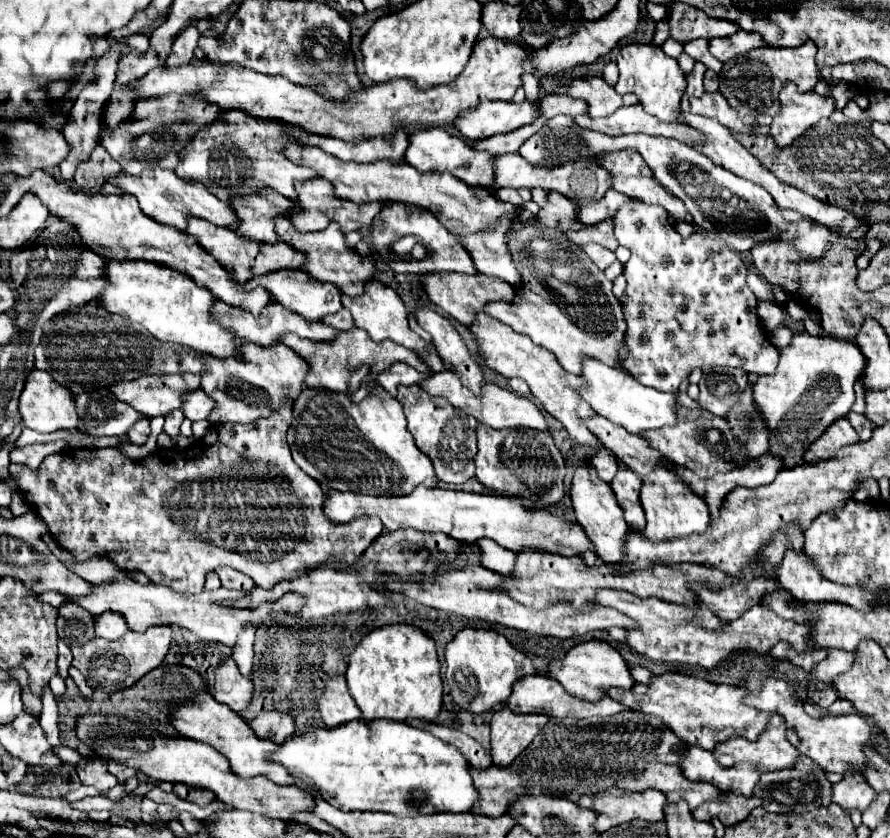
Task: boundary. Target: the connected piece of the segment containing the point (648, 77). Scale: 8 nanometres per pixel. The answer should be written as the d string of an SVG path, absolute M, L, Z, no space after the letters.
M629 44L619 52L617 62L619 62L619 82L615 84L615 90L619 94L627 94L627 92L637 94L641 98L643 108L649 114L657 116L663 122L665 120L675 122L679 116L679 102L681 102L681 96L683 96L685 86L687 86L685 74L681 72L677 60L667 56L661 50L661 46Z

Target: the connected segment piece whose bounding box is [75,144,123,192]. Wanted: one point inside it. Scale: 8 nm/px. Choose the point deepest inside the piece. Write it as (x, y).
(91, 175)

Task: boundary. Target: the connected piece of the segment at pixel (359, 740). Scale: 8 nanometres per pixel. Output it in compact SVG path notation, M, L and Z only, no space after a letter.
M353 720L339 728L315 728L311 732L293 734L281 744L281 748L271 756L279 760L293 776L311 782L319 794L341 810L361 810L361 812L391 812L397 816L417 816L435 812L471 812L479 794L473 786L471 766L457 746L447 744L433 734L413 728L409 724L391 724L389 720L375 720L375 724L363 724L363 720Z

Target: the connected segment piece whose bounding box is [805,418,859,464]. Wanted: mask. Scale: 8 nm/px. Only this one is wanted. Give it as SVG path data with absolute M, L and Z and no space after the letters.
M839 418L835 424L831 424L831 428L819 440L815 440L815 444L811 444L811 448L805 452L805 462L813 464L819 460L829 460L843 446L851 446L857 442L859 442L859 436L849 424L849 420Z

